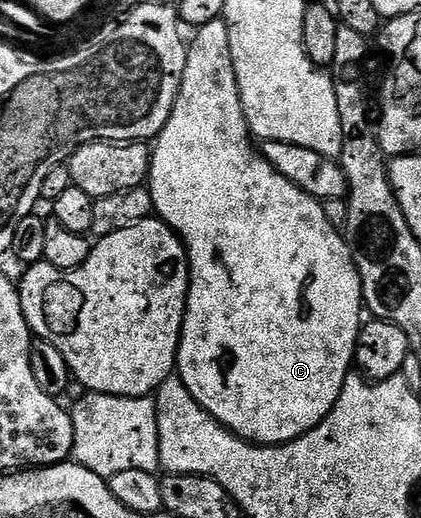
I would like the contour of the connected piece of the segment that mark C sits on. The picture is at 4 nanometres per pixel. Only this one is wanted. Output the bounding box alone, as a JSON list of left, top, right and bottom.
[148,19,364,445]

